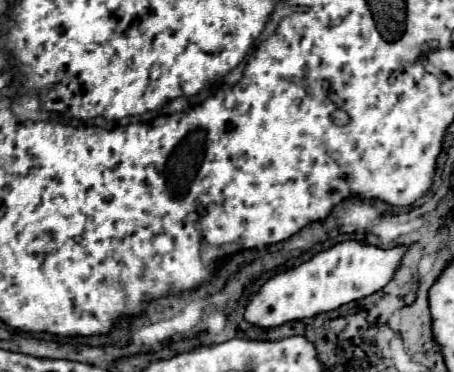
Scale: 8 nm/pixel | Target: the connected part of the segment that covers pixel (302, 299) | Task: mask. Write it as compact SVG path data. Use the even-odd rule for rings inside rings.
M344 241L328 251L318 253L310 261L292 267L268 279L262 289L248 301L246 319L260 327L278 327L288 321L314 317L324 311L338 309L344 303L364 299L382 289L400 265L406 247L380 249L358 241Z

